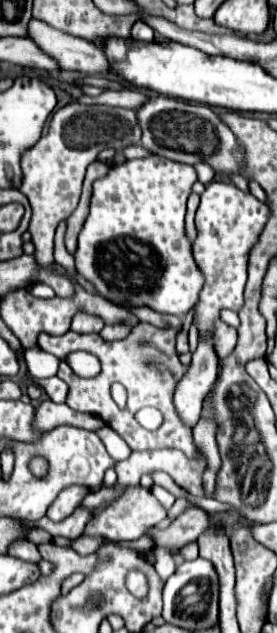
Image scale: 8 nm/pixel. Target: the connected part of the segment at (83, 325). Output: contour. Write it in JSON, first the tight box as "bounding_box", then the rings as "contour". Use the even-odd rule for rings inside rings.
{"bounding_box":[70,310,104,332],"contour":[[[82,310],[73,317],[70,326],[74,332],[100,332],[102,328],[104,328],[104,320],[100,316],[94,316]]]}

